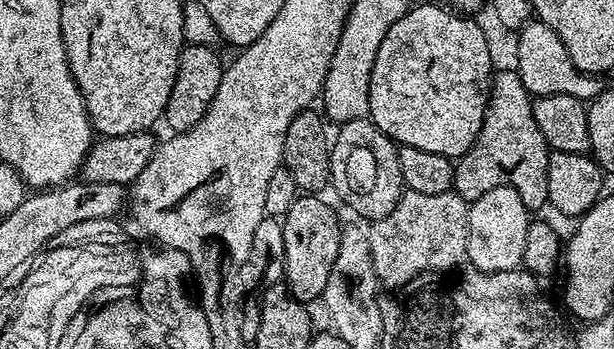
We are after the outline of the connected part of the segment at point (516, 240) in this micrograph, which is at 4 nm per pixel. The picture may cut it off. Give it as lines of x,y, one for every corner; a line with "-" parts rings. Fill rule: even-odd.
497,187
481,195
481,199
470,202
467,211
466,260
486,273
520,268
525,255
525,231
529,231
531,222
521,195
513,187

